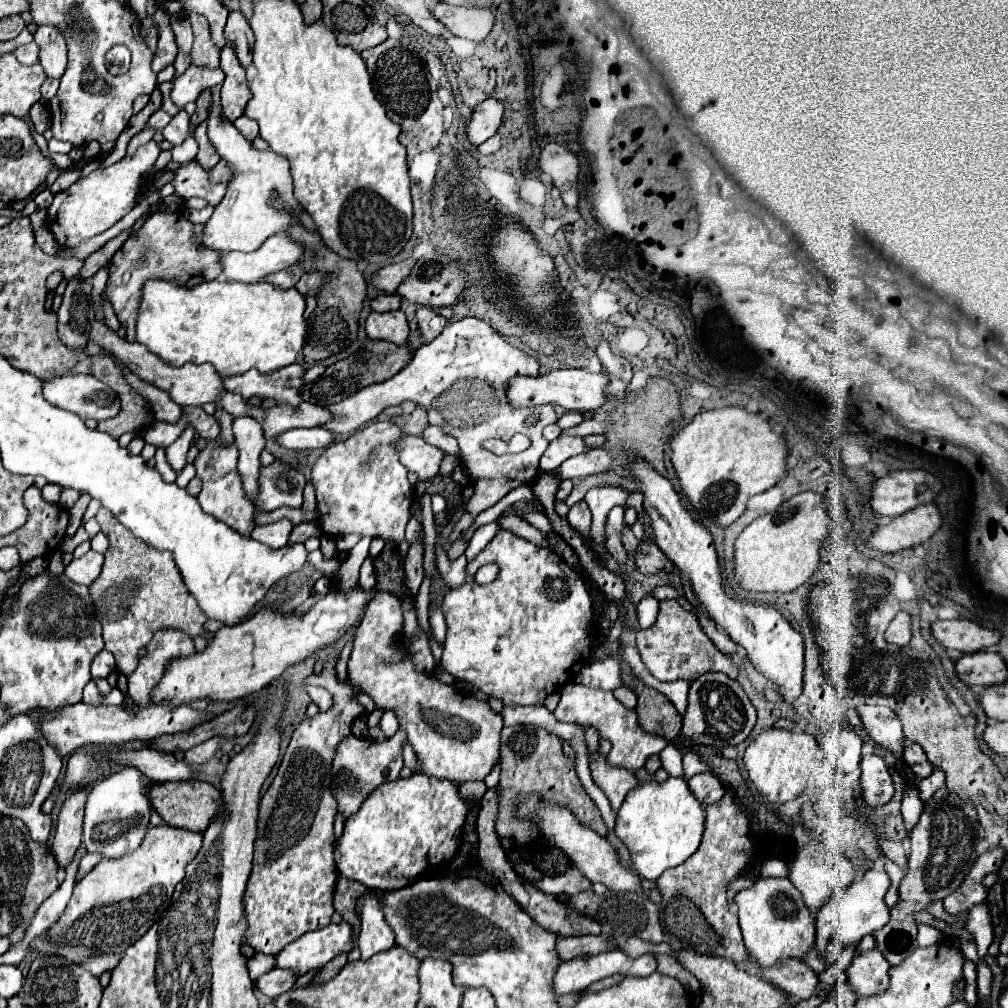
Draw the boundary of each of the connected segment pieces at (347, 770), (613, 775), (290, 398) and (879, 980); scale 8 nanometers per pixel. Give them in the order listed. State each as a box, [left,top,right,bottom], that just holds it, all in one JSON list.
[[333,730,407,818],[589,752,639,812],[225,364,305,404],[847,948,889,996]]

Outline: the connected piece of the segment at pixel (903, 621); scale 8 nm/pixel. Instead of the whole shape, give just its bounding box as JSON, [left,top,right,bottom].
[885,612,911,646]

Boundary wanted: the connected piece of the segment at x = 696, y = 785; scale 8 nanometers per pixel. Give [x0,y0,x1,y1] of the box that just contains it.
[689,772,725,806]

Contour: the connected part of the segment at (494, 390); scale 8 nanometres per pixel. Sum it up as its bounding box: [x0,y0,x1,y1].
[323,318,559,520]

